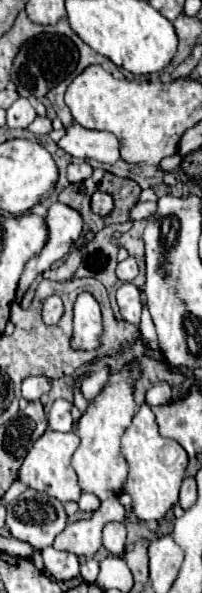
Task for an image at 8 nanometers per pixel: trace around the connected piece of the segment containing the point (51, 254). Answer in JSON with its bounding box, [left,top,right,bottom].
[24,203,84,283]

